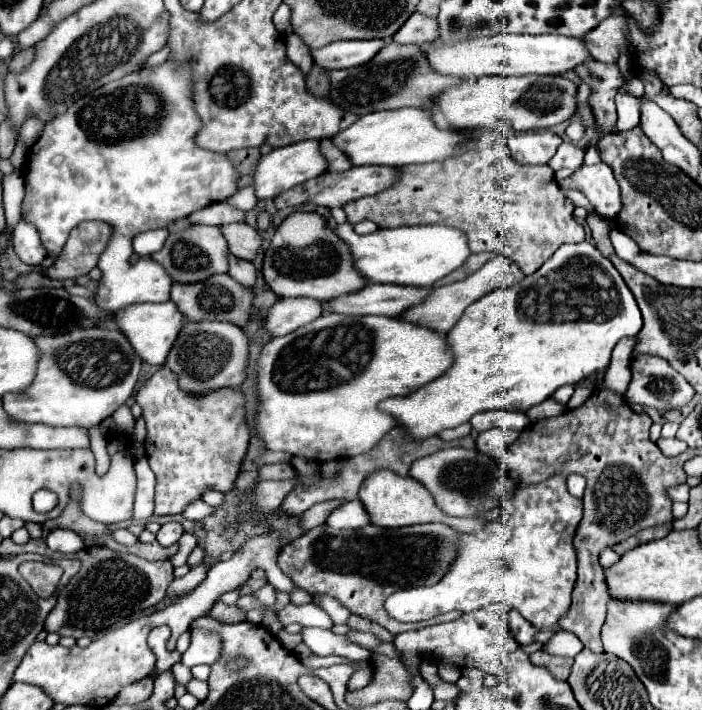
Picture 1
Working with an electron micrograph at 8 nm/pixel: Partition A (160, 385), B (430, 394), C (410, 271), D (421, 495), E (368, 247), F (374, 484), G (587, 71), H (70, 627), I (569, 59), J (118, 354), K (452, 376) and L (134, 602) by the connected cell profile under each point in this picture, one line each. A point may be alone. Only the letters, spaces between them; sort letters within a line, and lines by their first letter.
A
B K
C E
D F
G
H L
I
J

